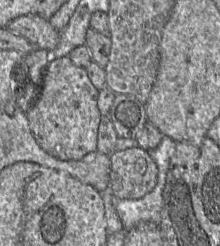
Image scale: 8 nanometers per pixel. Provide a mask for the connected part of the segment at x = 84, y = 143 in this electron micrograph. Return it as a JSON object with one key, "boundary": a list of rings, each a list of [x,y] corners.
{"boundary":[[[68,56],[50,57],[39,95],[26,113],[31,132],[40,147],[60,160],[81,160],[97,151],[101,121],[98,92],[85,68],[74,65]]]}

